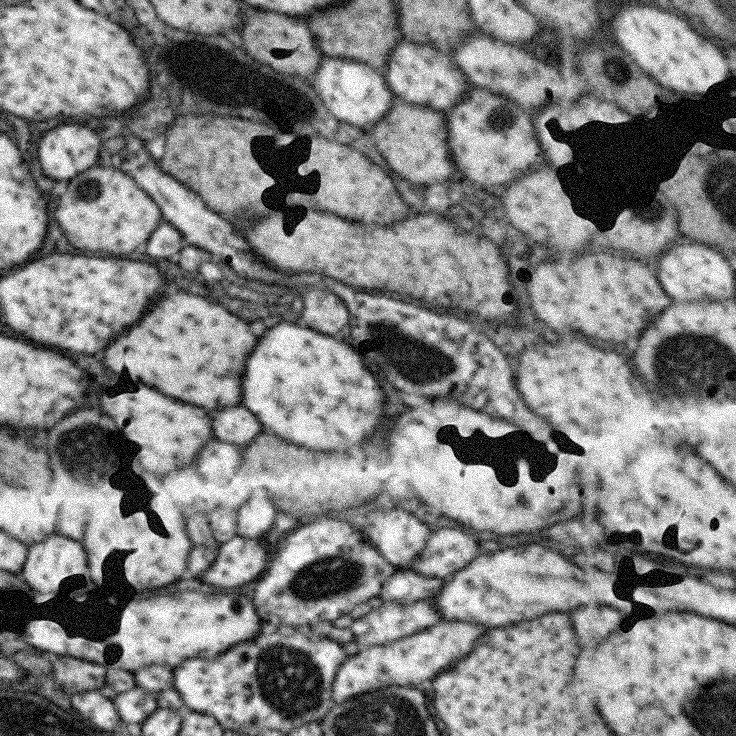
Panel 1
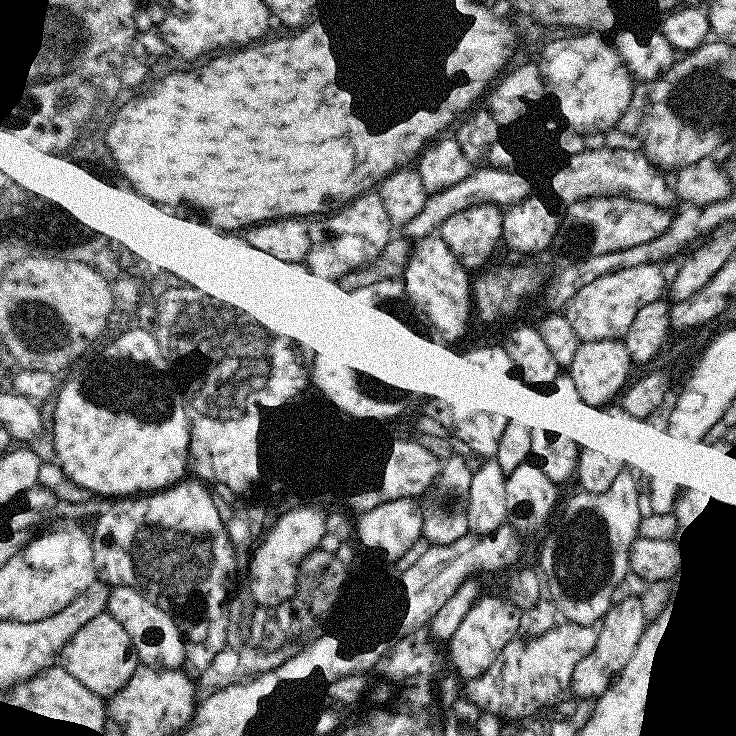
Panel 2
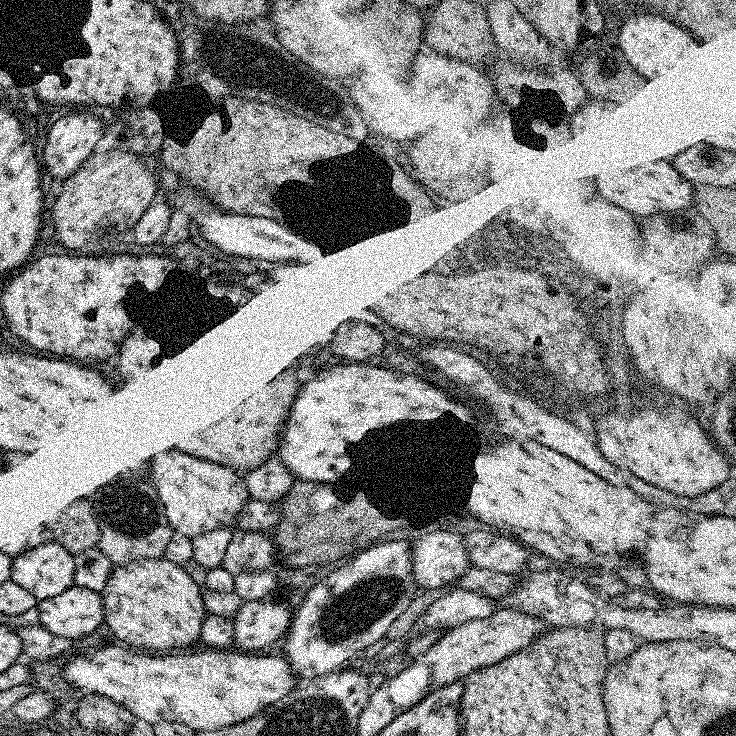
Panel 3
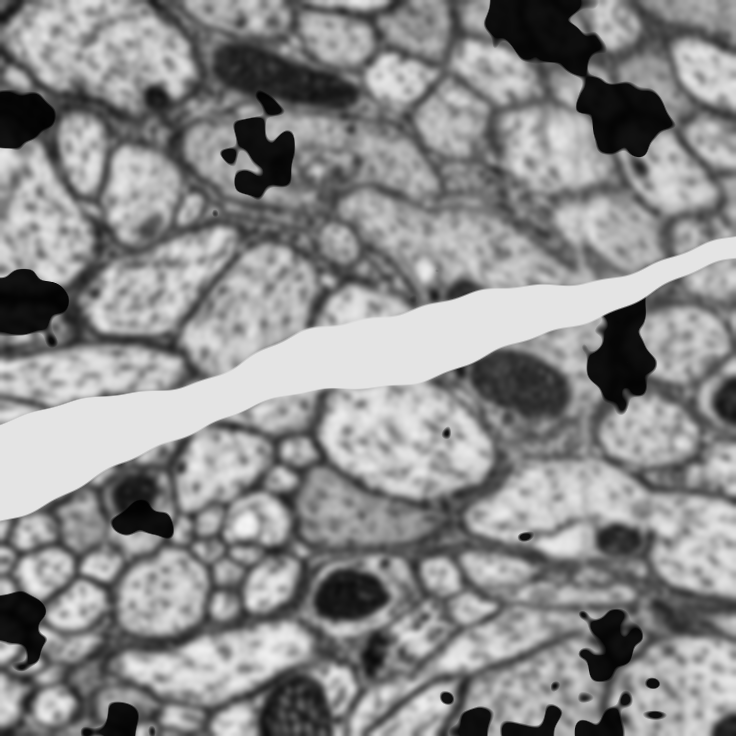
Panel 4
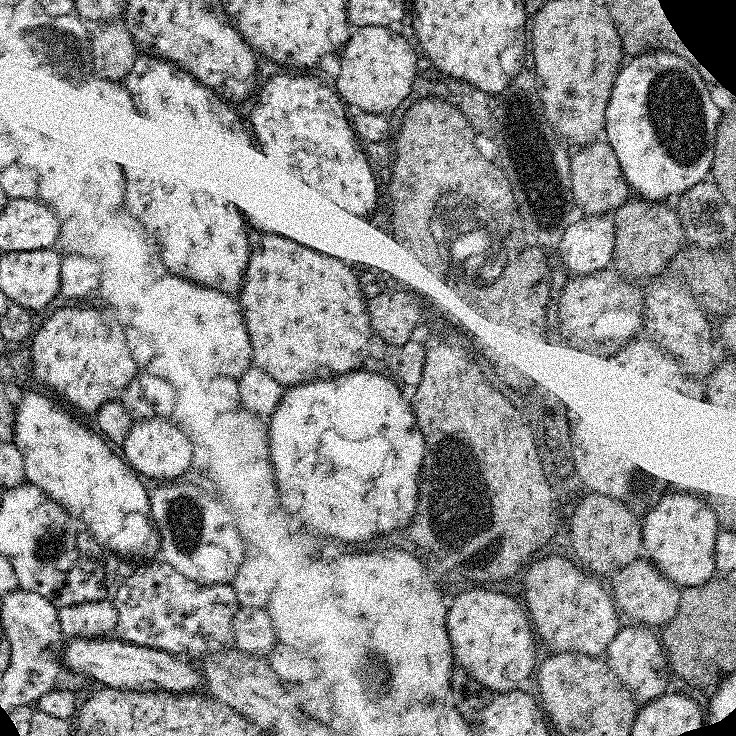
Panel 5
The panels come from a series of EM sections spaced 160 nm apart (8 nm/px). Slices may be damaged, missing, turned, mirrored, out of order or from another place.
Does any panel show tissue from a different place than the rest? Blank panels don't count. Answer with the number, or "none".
2

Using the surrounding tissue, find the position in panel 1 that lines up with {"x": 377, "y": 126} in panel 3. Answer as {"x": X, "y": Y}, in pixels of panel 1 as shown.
{"x": 360, "y": 130}

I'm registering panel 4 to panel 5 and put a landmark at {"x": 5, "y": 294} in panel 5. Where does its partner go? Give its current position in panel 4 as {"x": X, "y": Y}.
{"x": 84, "y": 635}

